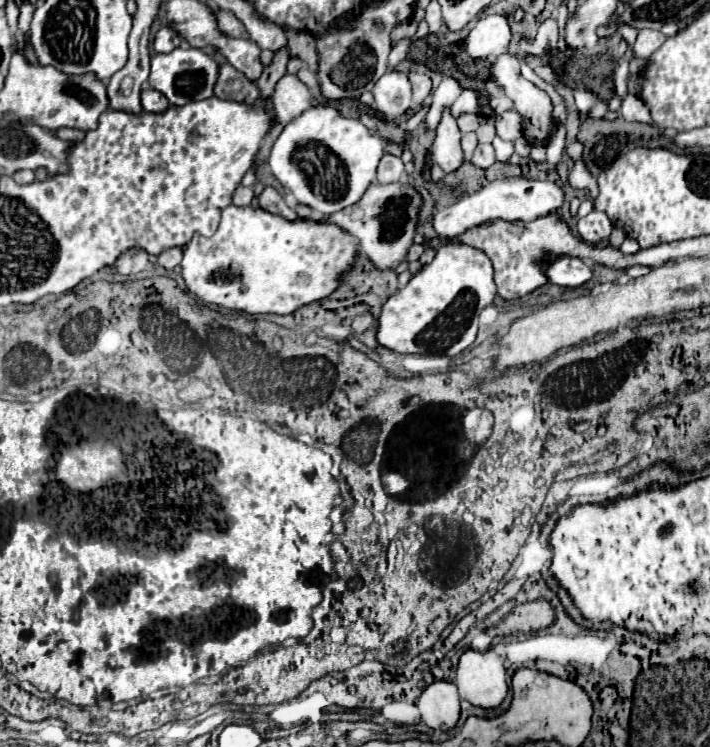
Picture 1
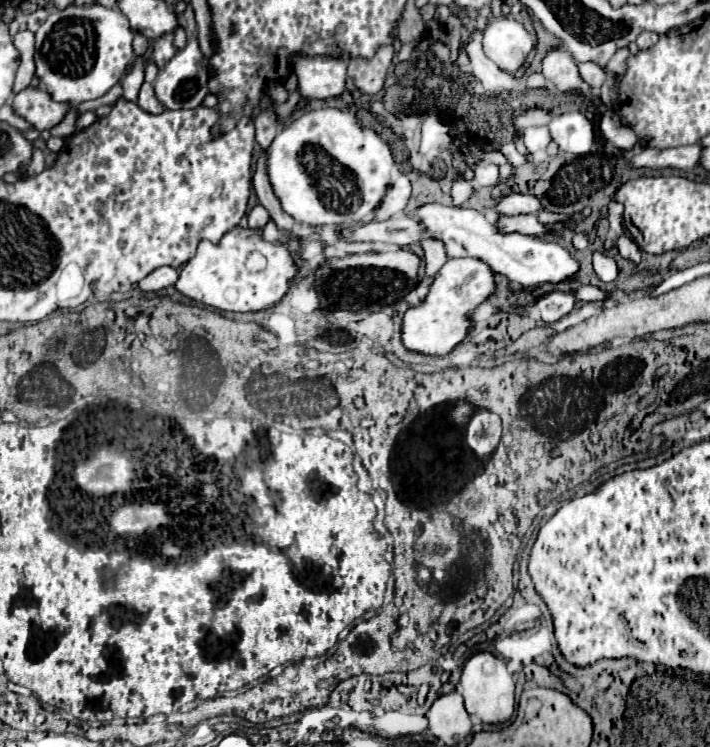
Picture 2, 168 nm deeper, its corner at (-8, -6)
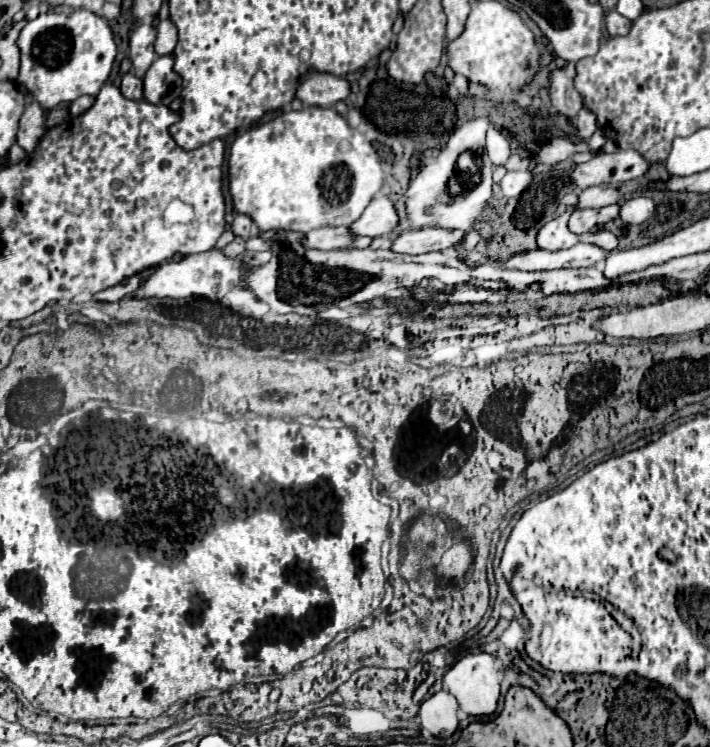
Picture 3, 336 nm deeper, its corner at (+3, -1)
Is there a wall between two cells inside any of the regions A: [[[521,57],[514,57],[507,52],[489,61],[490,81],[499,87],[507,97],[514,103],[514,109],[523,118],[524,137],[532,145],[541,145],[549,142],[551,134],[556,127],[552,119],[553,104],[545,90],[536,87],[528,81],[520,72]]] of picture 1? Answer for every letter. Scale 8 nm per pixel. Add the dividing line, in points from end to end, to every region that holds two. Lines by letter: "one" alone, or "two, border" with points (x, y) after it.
A: one

